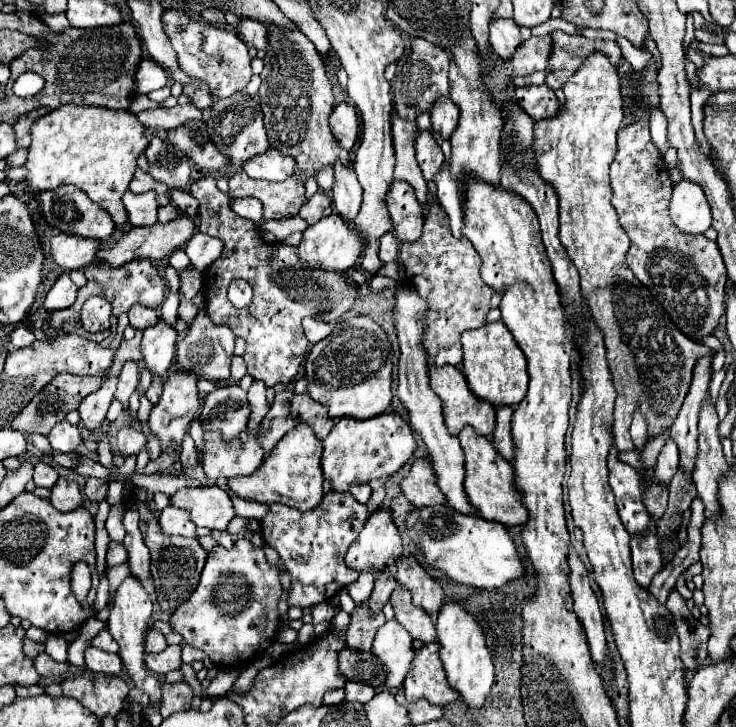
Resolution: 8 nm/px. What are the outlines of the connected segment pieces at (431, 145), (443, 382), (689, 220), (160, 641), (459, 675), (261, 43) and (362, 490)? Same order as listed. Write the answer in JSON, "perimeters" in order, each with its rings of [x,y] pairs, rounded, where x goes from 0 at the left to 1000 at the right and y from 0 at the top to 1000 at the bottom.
{"perimeters":[[[[569,180],[569,188],[564,194],[564,208],[567,208],[567,221],[575,235],[575,243],[580,249],[588,249],[588,243],[599,235],[599,227],[605,221],[599,202],[591,197],[586,183]]],[[[583,502],[583,530],[602,552],[602,574],[605,574],[605,582],[607,582],[607,590],[613,598],[621,598],[632,582],[640,585],[651,598],[670,596],[673,563],[664,554],[654,554],[648,546],[643,546],[643,541],[637,538],[637,532],[632,527],[632,519],[615,502],[605,502],[605,505]]],[[[925,246],[914,257],[912,271],[912,301],[923,318],[947,323],[958,320],[966,309],[966,287],[955,268],[955,260],[947,252]]],[[[202,865],[200,873],[197,873],[197,895],[200,895],[200,898],[216,898],[216,895],[221,895],[224,890],[227,890],[224,876],[221,876],[216,868]]],[[[610,824],[594,846],[594,884],[599,887],[596,904],[599,904],[610,945],[615,945],[626,956],[626,964],[640,978],[648,978],[651,972],[659,970],[659,961],[673,937],[670,909],[659,890],[659,873],[654,862],[635,840],[629,840],[629,835],[618,824]]],[[[327,26],[325,37],[327,37],[330,56],[333,56],[336,62],[344,62],[344,65],[349,65],[352,70],[360,70],[360,65],[363,65],[363,40],[360,40],[352,29]]],[[[480,667],[474,673],[474,678],[480,678],[480,684],[485,686],[485,692],[499,692],[504,684],[504,670],[501,667]]]]}

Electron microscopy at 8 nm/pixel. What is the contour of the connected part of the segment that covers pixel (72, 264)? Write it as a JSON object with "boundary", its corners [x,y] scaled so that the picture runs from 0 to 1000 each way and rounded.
{"boundary":[[[80,320],[75,326],[69,326],[69,334],[67,334],[67,345],[69,345],[69,356],[96,373],[96,370],[113,370],[118,367],[132,343],[135,343],[135,334],[126,331],[126,329],[113,329],[113,326],[105,326],[105,323],[91,323],[91,320]]]}

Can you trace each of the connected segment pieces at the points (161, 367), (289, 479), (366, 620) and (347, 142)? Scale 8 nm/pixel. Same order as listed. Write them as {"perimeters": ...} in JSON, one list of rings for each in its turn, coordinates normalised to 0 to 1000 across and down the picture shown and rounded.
{"perimeters":[[[[216,442],[211,450],[197,453],[192,469],[197,508],[202,508],[205,516],[224,519],[238,494],[238,475],[240,475],[240,455],[227,444]]],[[[404,585],[374,612],[368,626],[360,629],[360,634],[344,653],[311,659],[311,670],[319,681],[336,689],[385,692],[420,703],[433,695],[439,678],[439,651],[433,637],[436,620],[436,607],[425,598],[425,590],[420,585]]],[[[482,835],[482,840],[477,843],[477,860],[469,871],[471,890],[480,890],[485,895],[504,895],[507,876],[520,857],[523,857],[520,843],[507,843],[501,835]]],[[[474,142],[455,144],[447,161],[447,175],[452,177],[452,188],[461,194],[461,199],[477,208],[485,194],[485,177],[488,177],[482,147]]]]}

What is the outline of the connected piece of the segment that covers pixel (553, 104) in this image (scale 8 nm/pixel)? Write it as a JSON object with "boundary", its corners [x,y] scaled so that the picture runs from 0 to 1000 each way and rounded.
{"boundary":[[[721,117],[721,120],[702,120],[700,122],[700,136],[711,147],[716,158],[721,158],[724,166],[746,164],[757,155],[760,139],[754,133],[754,125],[743,117]]]}

